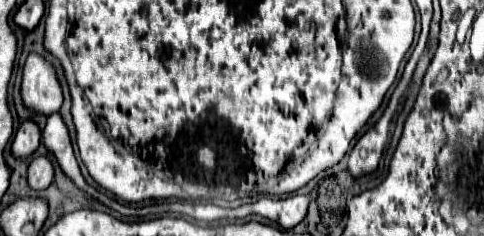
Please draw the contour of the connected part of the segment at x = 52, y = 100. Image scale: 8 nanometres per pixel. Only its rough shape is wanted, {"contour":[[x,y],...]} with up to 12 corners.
{"contour":[[37,53],[23,65],[21,99],[41,115],[63,103],[55,69]]}

